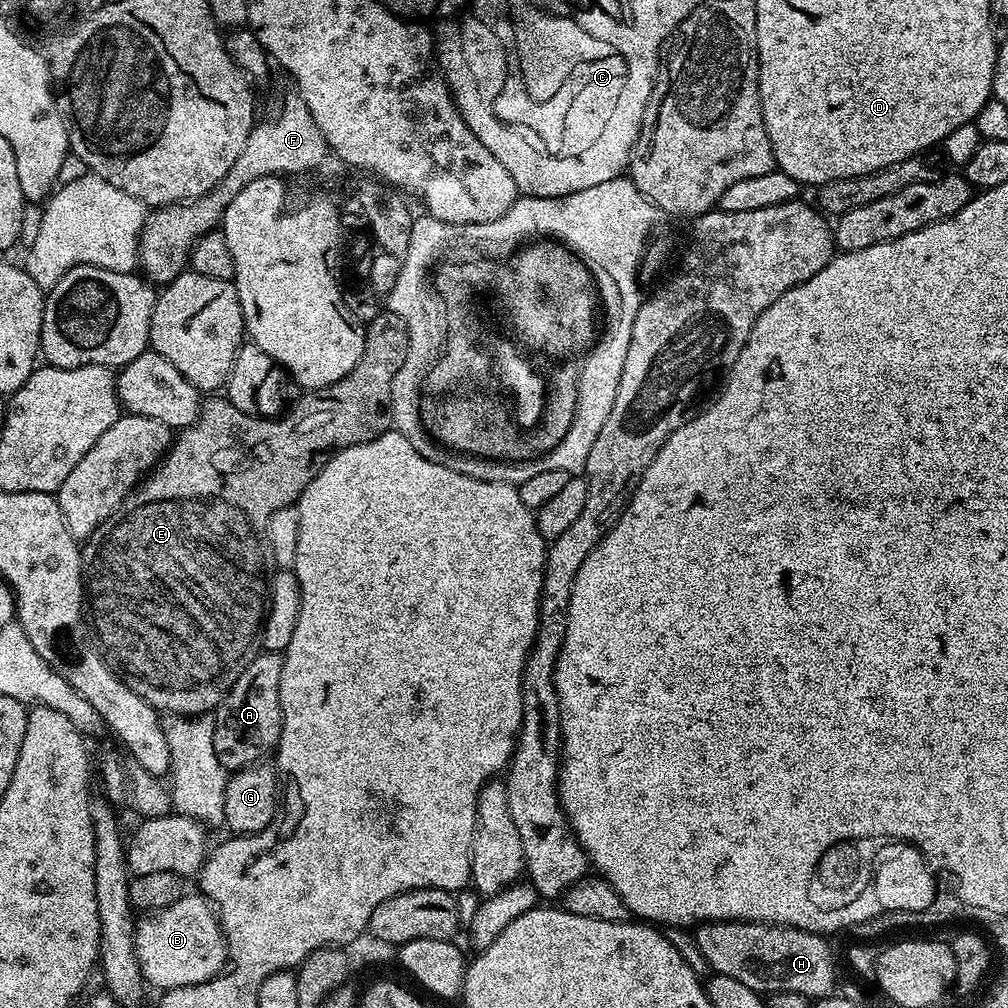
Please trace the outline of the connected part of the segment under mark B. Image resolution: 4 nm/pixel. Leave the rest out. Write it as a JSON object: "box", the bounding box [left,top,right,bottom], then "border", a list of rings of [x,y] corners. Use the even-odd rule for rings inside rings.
{"box":[135,894,225,990],"border":[[[185,894],[170,906],[149,911],[148,920],[135,921],[136,961],[140,963],[141,977],[147,983],[149,980],[156,990],[205,984],[221,975],[225,967],[225,937],[208,902],[201,895],[195,895]]]}

